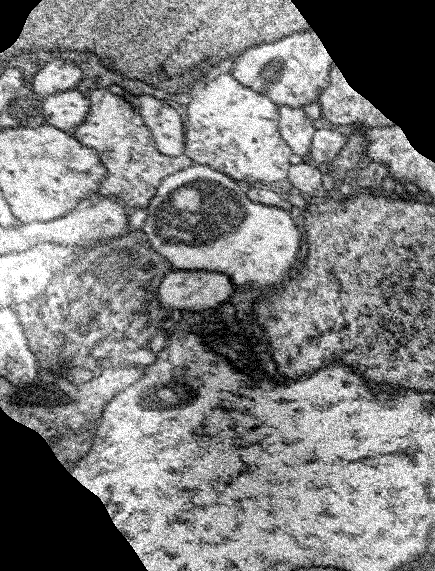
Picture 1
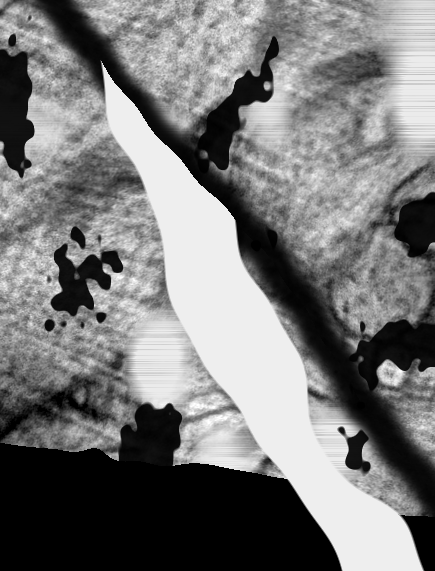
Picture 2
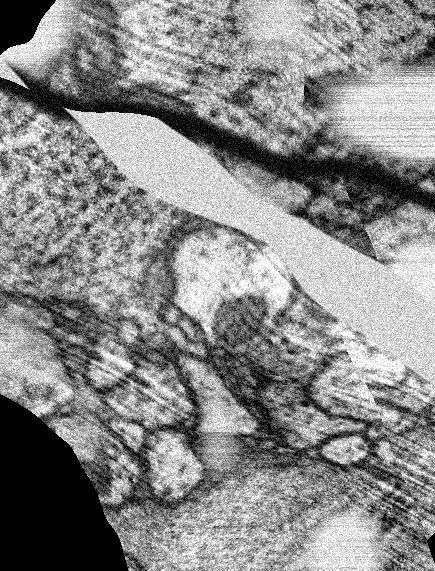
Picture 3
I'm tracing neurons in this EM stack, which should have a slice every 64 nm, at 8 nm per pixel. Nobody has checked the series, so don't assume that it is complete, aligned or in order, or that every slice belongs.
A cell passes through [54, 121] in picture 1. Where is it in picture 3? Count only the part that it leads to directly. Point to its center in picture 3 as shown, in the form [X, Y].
[344, 451]

